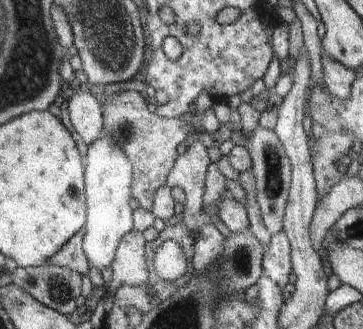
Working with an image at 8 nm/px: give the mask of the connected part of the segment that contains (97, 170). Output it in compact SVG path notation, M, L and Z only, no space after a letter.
M107 132L88 148L83 157L86 224L82 248L85 258L89 260L89 268L96 268L102 274L103 270L113 264L121 238L134 230L134 211L129 204L133 170L121 146L115 144L115 140L111 140L111 134Z

